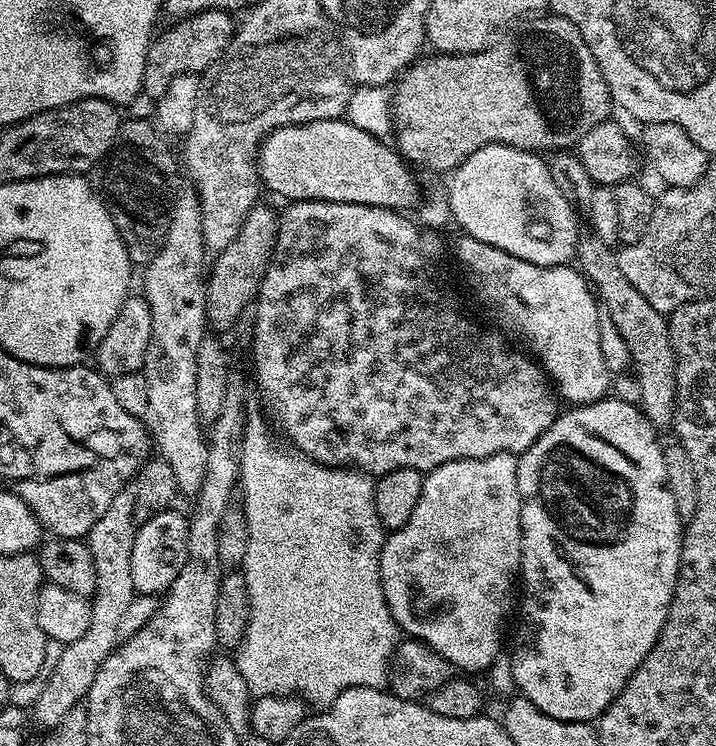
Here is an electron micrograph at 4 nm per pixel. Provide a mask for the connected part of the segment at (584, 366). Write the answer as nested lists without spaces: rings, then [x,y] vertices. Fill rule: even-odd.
[[[464,234],[461,237],[456,244],[456,256],[477,298],[484,300],[486,307],[492,308],[493,318],[501,324],[499,327],[505,333],[517,332],[532,347],[531,355],[538,358],[540,367],[548,373],[555,391],[563,399],[565,396],[569,400],[567,403],[572,406],[593,404],[596,400],[605,399],[610,392],[610,373],[603,360],[600,341],[599,314],[602,308],[589,281],[568,264],[538,266],[534,262],[514,258],[514,254],[506,254],[506,250],[498,250],[498,246],[490,246],[473,236]]]

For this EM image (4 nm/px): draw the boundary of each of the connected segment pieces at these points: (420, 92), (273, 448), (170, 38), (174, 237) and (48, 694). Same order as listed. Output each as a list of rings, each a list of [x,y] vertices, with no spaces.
[[[540,14],[535,18],[525,19],[516,27],[505,31],[499,39],[489,43],[488,47],[483,48],[481,52],[471,52],[461,56],[431,54],[432,56],[426,57],[427,55],[425,55],[423,58],[417,59],[395,81],[394,91],[391,93],[392,123],[394,125],[394,137],[396,136],[394,144],[405,161],[411,162],[413,165],[421,164],[422,167],[429,168],[432,172],[448,174],[462,162],[466,162],[466,158],[470,158],[470,154],[474,154],[474,150],[482,150],[482,146],[490,146],[491,144],[509,144],[515,148],[525,148],[528,152],[537,154],[548,154],[553,150],[568,150],[578,143],[582,134],[586,134],[586,130],[590,130],[601,124],[603,120],[609,119],[611,112],[608,111],[613,111],[614,101],[606,86],[606,78],[602,78],[602,70],[598,70],[598,62],[594,58],[594,54],[590,54],[590,46],[586,46],[582,34],[578,34],[574,22],[570,22],[565,16]]]
[[[252,411],[247,413],[244,441],[240,447],[238,492],[239,495],[244,495],[242,507],[246,514],[246,530],[250,530],[250,538],[246,541],[246,558],[242,565],[248,591],[248,625],[244,641],[234,652],[238,670],[242,678],[246,678],[246,686],[253,697],[297,695],[312,706],[327,706],[338,698],[338,694],[351,688],[384,688],[388,683],[388,663],[391,662],[392,651],[398,643],[398,629],[396,620],[390,614],[386,594],[382,594],[380,585],[380,551],[386,539],[386,529],[381,526],[374,510],[376,486],[373,477],[355,468],[327,468],[326,465],[314,462],[309,456],[304,456],[291,447],[280,448],[281,441],[274,435],[269,421],[261,416]]]
[[[215,8],[188,16],[185,20],[169,23],[167,25],[169,28],[161,36],[159,33],[148,46],[142,79],[143,95],[159,98],[162,94],[166,94],[166,86],[170,86],[170,82],[178,78],[178,74],[205,72],[224,53],[232,40],[234,20],[232,24],[228,16],[231,15],[225,9]]]
[[[187,190],[175,197],[172,205],[172,221],[166,230],[166,242],[162,242],[162,250],[143,269],[144,288],[142,294],[146,302],[150,302],[150,346],[146,346],[146,358],[142,369],[146,377],[146,386],[150,393],[150,420],[156,423],[154,428],[154,448],[159,459],[170,462],[170,470],[174,470],[174,482],[181,493],[188,498],[195,497],[196,491],[202,486],[202,474],[206,474],[206,450],[208,442],[205,429],[198,418],[198,405],[194,399],[196,389],[198,346],[209,331],[208,315],[206,314],[205,281],[202,273],[206,268],[204,256],[204,235],[202,234],[202,210],[200,199],[195,191]]]
[[[129,486],[114,494],[106,514],[102,514],[102,518],[98,518],[98,522],[94,522],[88,532],[86,543],[94,558],[96,579],[96,589],[90,598],[90,627],[80,640],[65,644],[59,649],[60,657],[57,658],[52,673],[50,668],[47,673],[48,681],[41,686],[36,701],[30,707],[31,723],[35,727],[37,724],[44,728],[40,730],[57,728],[66,718],[66,714],[70,714],[72,707],[87,697],[102,662],[106,662],[106,658],[117,648],[121,639],[119,627],[122,617],[129,609],[130,602],[138,595],[134,586],[134,574],[130,574],[130,554],[134,554],[134,538],[138,527],[137,520],[132,516],[135,493],[135,487]]]

